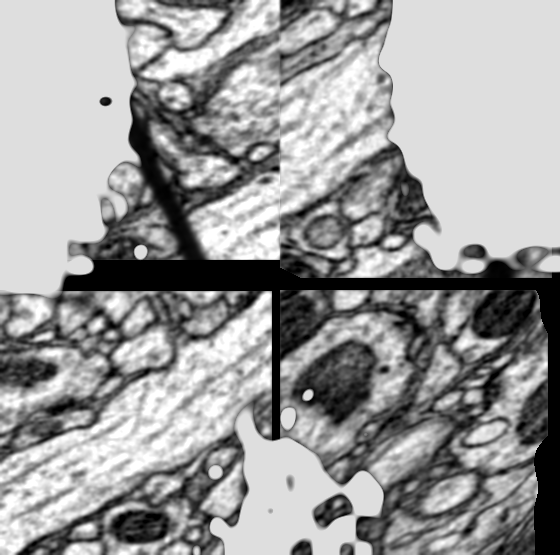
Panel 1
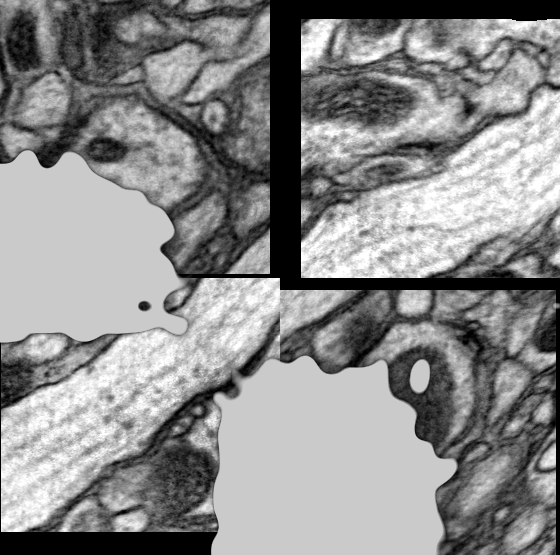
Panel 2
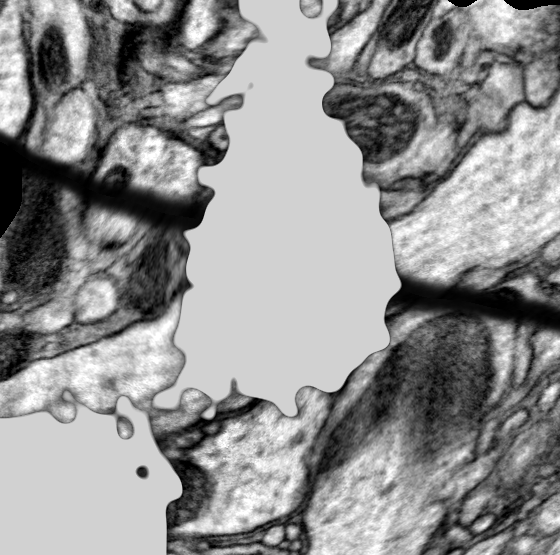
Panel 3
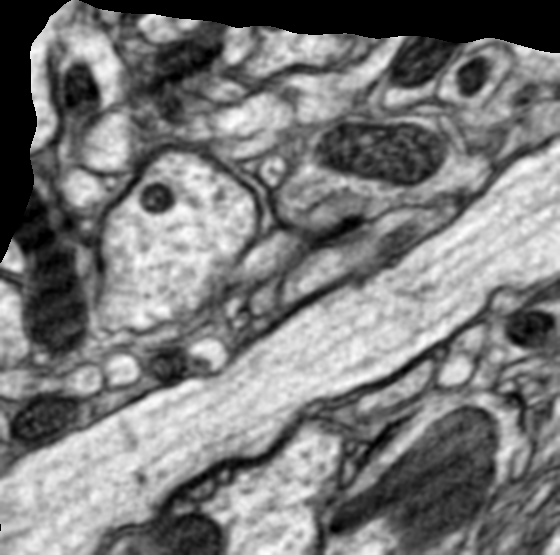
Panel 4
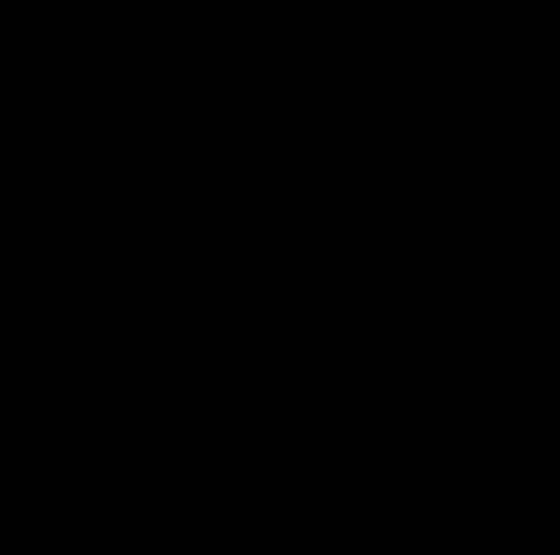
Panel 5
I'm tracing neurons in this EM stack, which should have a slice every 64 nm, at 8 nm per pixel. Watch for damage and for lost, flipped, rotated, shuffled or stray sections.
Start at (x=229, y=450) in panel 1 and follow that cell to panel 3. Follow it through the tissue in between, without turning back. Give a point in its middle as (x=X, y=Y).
(x=558, y=248)

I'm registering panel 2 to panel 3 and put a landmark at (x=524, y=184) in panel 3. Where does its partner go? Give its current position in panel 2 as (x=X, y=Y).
(x=536, y=157)

